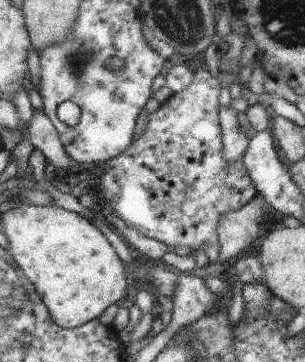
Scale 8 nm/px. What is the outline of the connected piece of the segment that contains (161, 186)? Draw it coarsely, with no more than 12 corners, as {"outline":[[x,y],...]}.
{"outline":[[222,83],[147,113],[102,196],[145,237],[221,253],[220,222],[258,187],[228,162]]}

